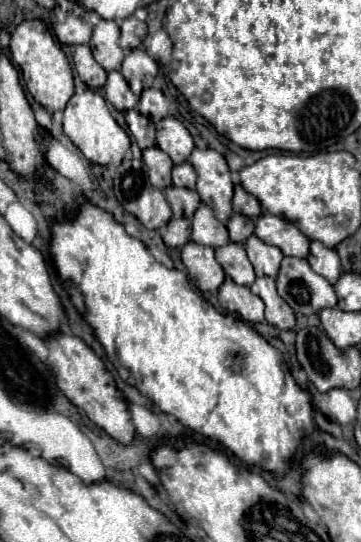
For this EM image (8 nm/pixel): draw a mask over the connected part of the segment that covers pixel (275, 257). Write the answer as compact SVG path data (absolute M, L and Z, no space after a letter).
M251 236L245 242L245 250L247 256L255 268L257 276L277 276L281 260L283 260L283 252L279 248L273 248L261 240L257 240L257 236Z

